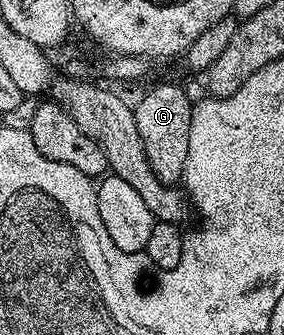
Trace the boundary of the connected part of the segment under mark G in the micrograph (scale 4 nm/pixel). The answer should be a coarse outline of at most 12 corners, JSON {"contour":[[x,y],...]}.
{"contour":[[155,85],[134,105],[153,174],[182,181],[193,100]]}

